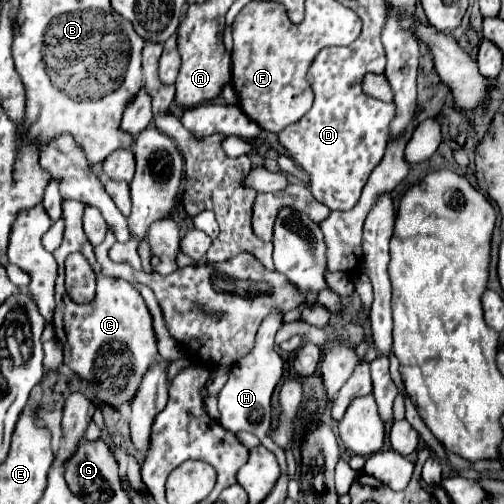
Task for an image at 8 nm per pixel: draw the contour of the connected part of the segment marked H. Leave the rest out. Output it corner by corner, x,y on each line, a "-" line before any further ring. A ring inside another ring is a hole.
270,313
256,335
256,343
252,353
248,357
242,357
230,373
228,383
218,395
218,409
220,409
220,425
224,425
228,431
238,433
238,431
250,431
256,437
264,439
268,429
272,427
272,391
278,385
282,371
284,371
284,361
282,357
274,351
274,335
282,325
282,315
280,313

